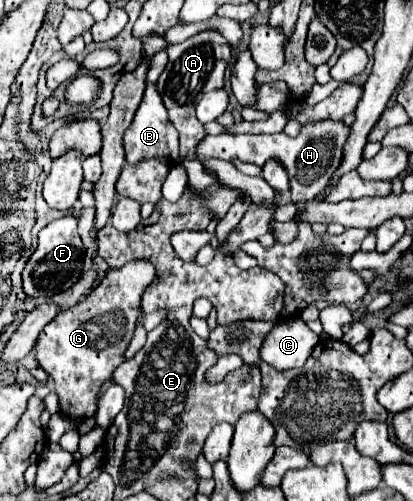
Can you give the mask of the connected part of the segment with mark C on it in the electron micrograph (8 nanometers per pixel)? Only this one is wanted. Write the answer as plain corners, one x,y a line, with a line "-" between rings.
301,317
279,319
261,345
261,361
275,369
303,367
319,337
305,325

